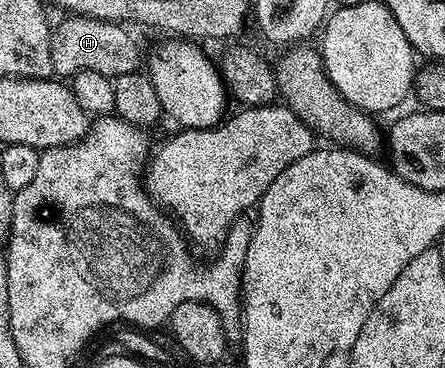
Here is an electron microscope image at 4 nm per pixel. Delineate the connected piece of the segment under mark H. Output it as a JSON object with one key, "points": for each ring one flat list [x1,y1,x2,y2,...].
{"points":[[65,16,61,25,52,30,52,72,57,78,71,79,78,71,98,71,115,79,118,75,137,72,140,65,140,49,127,33,123,24,103,21,93,17]]}

